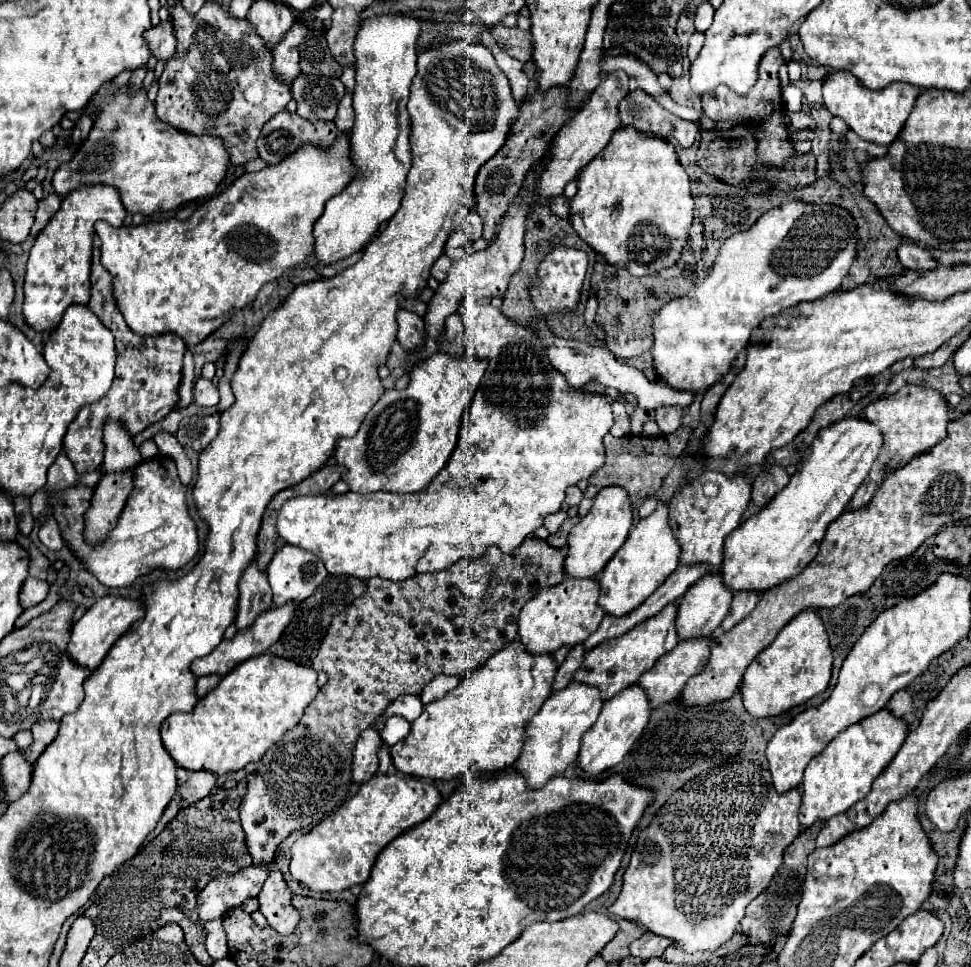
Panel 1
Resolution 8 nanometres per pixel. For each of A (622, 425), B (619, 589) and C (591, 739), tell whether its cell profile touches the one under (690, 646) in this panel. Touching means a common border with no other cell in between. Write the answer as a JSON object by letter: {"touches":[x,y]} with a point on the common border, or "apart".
{"A":"apart","B":"apart","C":{"touches":[645,695]}}

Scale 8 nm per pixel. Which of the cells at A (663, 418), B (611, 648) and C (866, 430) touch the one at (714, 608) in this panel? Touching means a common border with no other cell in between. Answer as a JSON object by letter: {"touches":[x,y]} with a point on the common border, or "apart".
{"A":"apart","B":{"touches":[675,622]},"C":{"touches":[723,582]}}

